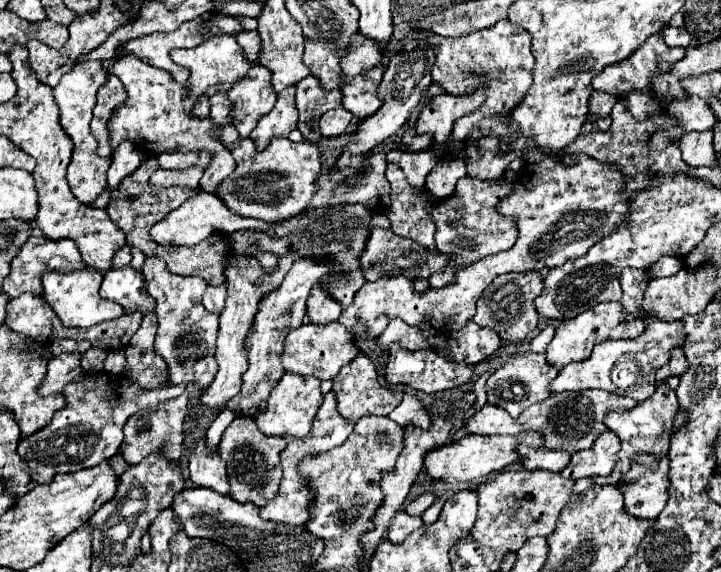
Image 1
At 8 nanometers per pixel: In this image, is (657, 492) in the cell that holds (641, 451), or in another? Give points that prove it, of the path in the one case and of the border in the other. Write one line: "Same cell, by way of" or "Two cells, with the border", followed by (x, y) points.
Two cells, with the border (618, 484), (618, 481), (630, 470), (633, 464), (657, 470), (658, 465), (661, 463), (661, 458), (667, 456)

